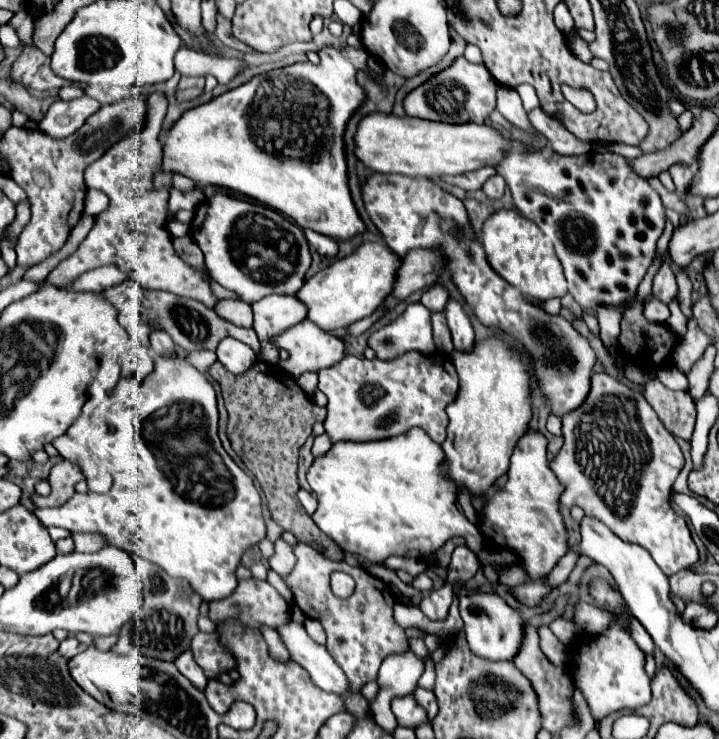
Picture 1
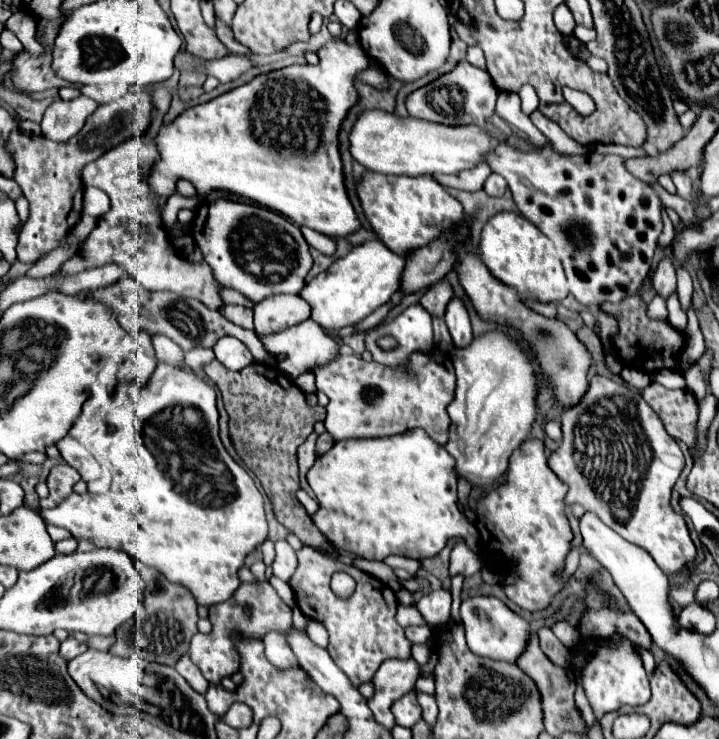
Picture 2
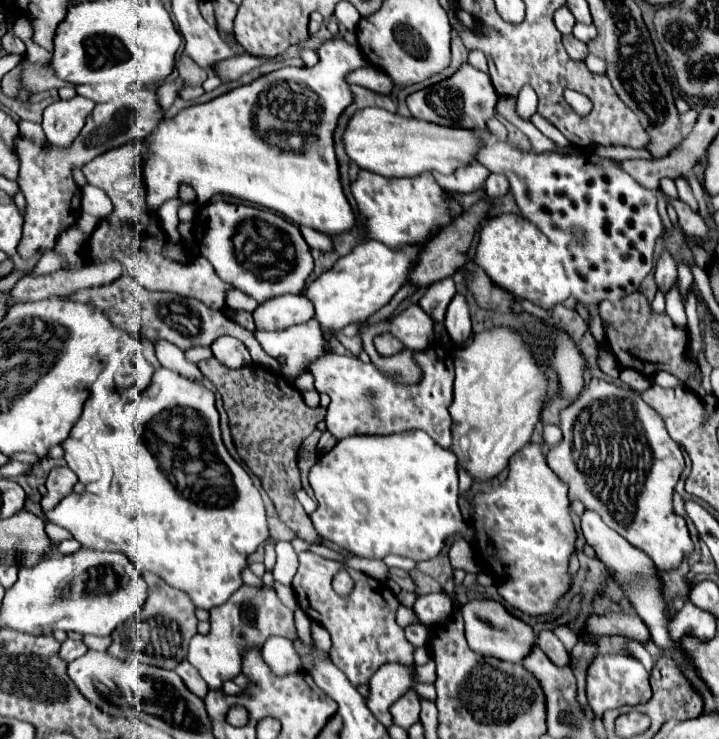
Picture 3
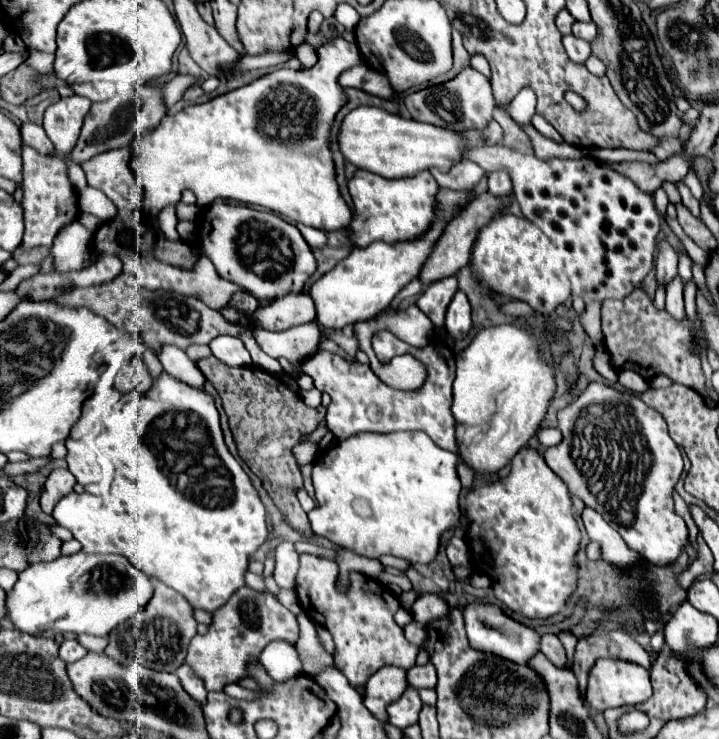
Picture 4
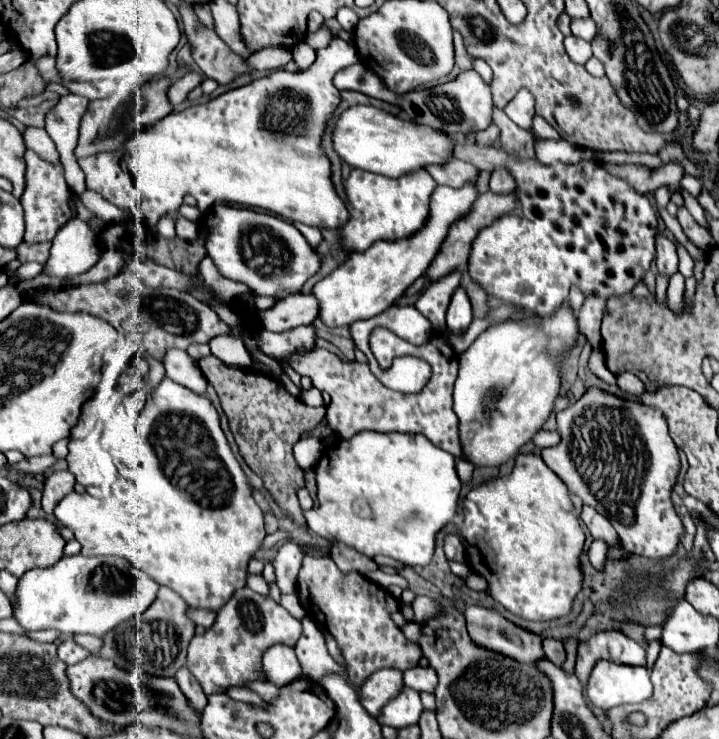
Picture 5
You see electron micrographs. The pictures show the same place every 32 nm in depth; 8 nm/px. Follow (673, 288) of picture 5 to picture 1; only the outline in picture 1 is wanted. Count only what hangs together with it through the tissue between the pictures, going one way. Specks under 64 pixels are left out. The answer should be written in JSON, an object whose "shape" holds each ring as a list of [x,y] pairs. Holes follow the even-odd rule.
{"shape":[[[674,298],[674,300],[668,304],[668,308],[670,308],[670,318],[666,320],[666,324],[670,326],[670,330],[674,330],[678,336],[686,334],[686,316],[680,312],[678,300]]]}

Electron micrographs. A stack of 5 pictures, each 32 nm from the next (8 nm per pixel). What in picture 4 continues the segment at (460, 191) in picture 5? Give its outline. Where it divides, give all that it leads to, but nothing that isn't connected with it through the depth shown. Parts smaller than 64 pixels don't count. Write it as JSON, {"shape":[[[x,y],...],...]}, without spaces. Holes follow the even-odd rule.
{"shape":[[[438,188],[436,194],[436,218],[430,228],[420,234],[416,240],[400,242],[400,244],[384,244],[374,242],[368,248],[356,248],[350,252],[348,258],[336,264],[334,270],[324,274],[312,288],[310,296],[316,302],[316,320],[324,328],[344,328],[346,324],[356,324],[362,320],[370,320],[382,310],[390,306],[394,296],[414,278],[418,278],[422,264],[426,264],[432,248],[440,240],[446,224],[458,216],[468,202],[474,198],[472,192],[454,192],[450,188]]]}

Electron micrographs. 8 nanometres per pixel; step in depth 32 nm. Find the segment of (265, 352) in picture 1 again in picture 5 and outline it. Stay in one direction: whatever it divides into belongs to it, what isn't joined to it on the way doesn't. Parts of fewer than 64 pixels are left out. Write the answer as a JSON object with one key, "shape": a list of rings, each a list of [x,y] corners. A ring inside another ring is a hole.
{"shape":[[[292,294],[276,302],[274,308],[258,312],[260,322],[266,330],[284,332],[296,326],[312,324],[318,316],[318,300],[312,294]]]}

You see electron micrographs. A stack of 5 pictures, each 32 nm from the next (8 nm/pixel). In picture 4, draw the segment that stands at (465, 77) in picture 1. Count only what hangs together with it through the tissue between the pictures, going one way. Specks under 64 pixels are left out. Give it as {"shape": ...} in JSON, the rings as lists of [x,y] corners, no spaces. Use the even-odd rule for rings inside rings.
{"shape":[[[464,68],[450,82],[444,82],[444,84],[438,84],[432,88],[424,88],[424,90],[404,96],[404,106],[408,108],[412,120],[448,128],[452,132],[468,132],[468,130],[484,130],[488,126],[488,122],[492,120],[496,102],[492,96],[490,82],[474,68]]]}

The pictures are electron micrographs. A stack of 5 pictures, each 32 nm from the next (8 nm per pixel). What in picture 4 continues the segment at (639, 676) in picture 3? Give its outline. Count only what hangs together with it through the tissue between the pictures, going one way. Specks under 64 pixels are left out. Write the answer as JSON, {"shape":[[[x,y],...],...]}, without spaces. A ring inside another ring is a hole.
{"shape":[[[600,658],[590,670],[590,680],[588,680],[588,690],[586,690],[586,702],[590,708],[604,712],[608,708],[624,706],[624,704],[640,704],[646,702],[652,696],[652,686],[650,686],[650,672],[638,664],[624,662],[624,660],[614,660],[614,658]]]}

